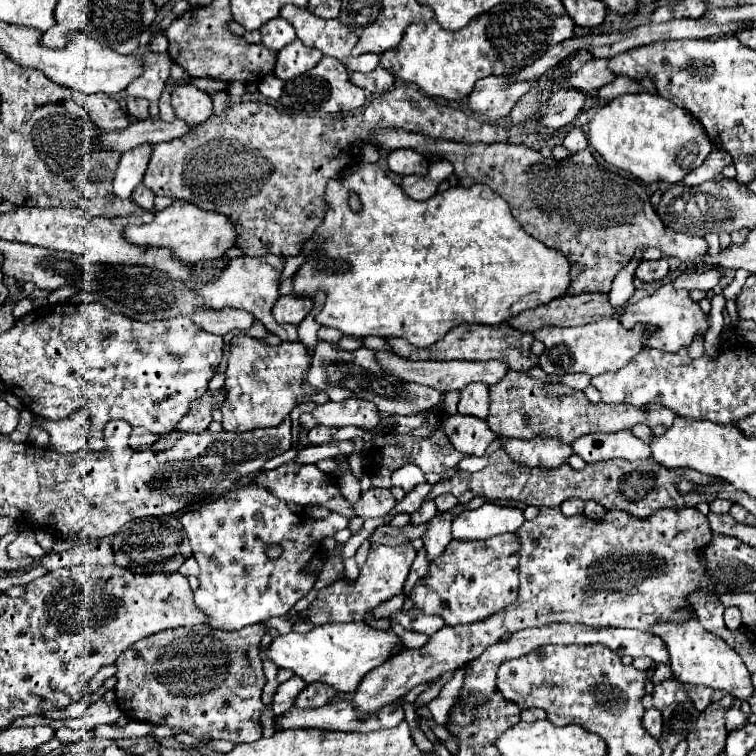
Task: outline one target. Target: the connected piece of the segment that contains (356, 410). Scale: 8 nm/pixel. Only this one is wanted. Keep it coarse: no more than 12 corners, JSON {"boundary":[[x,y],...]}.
{"boundary":[[357,397],[327,401],[311,415],[327,427],[373,431],[375,403]]}

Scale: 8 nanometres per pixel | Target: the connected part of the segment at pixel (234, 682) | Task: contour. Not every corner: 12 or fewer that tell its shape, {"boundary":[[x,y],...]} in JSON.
{"boundary":[[177,627],[115,661],[127,719],[261,737],[267,627]]}

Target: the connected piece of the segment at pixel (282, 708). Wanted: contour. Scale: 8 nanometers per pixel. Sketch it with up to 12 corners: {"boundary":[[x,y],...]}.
{"boundary":[[299,677],[281,683],[273,711],[285,713],[307,683]]}

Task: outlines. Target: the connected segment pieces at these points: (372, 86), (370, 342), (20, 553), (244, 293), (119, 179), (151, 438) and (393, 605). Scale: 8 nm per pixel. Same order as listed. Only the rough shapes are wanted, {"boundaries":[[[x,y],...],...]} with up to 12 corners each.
{"boundaries":[[[381,65],[369,73],[351,73],[351,83],[381,95],[395,77]],[[377,336],[362,338],[363,347],[390,351],[385,339]],[[19,533],[9,545],[15,559],[39,559],[45,551],[37,545],[35,533]],[[229,259],[195,295],[207,309],[245,309],[283,341],[295,325],[277,325],[283,259]],[[139,145],[121,155],[113,193],[131,199],[143,181],[151,145]],[[139,429],[131,431],[129,445],[145,449],[157,441],[157,435]],[[393,597],[373,609],[375,619],[391,617],[403,607],[405,597]]]}

